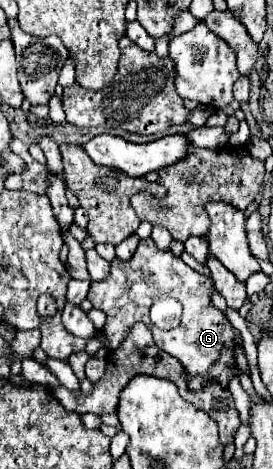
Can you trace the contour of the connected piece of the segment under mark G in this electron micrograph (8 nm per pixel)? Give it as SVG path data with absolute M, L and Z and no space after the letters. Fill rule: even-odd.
M151 238L143 240L143 250L137 250L129 262L113 260L111 272L107 278L99 282L91 282L91 290L87 298L93 302L93 308L99 308L107 314L107 322L103 334L109 342L109 350L119 348L127 332L135 322L145 322L153 330L155 344L175 356L189 376L189 390L197 392L205 388L209 382L217 382L219 386L227 388L229 380L239 372L235 362L235 344L243 346L239 332L229 324L227 316L211 304L211 278L205 278L191 270L181 258L175 258L169 250L159 250ZM141 262L143 262L143 276L141 276ZM157 294L171 294L183 304L183 318L175 332L159 330L149 320L149 308ZM225 352L229 352L229 360L219 360Z

